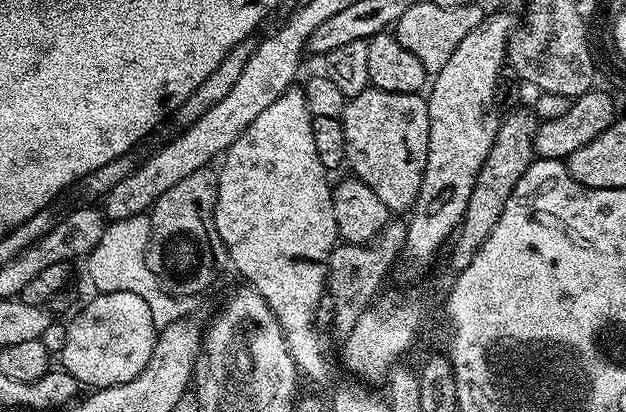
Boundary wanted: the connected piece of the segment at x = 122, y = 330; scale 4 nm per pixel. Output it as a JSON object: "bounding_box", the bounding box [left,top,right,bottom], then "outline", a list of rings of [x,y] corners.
{"bounding_box":[60,292,158,388],"outline":[[[134,292],[100,293],[90,304],[79,310],[77,317],[76,321],[70,321],[67,324],[67,340],[60,357],[66,363],[65,370],[70,375],[72,373],[80,382],[88,385],[87,388],[112,388],[122,382],[129,382],[148,365],[156,349],[158,326],[153,319],[149,304],[140,295]]]}

